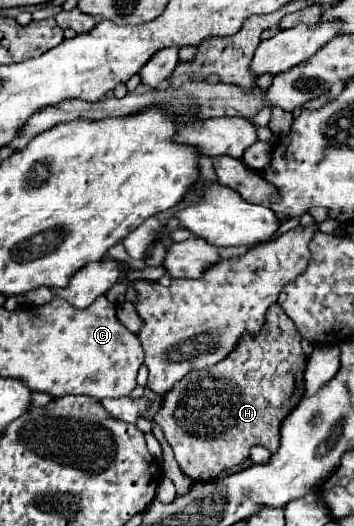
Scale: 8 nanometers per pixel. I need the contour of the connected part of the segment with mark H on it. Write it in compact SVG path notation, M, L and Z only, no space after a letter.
M277 304L267 310L267 324L263 328L263 334L241 340L239 348L235 348L227 360L215 364L215 368L189 372L189 376L179 380L179 384L175 384L175 388L163 398L161 410L155 414L155 422L171 444L179 468L191 480L215 480L223 470L231 470L245 462L253 446L265 446L269 452L279 450L281 424L305 394L303 372L307 356L301 350L301 334Z

